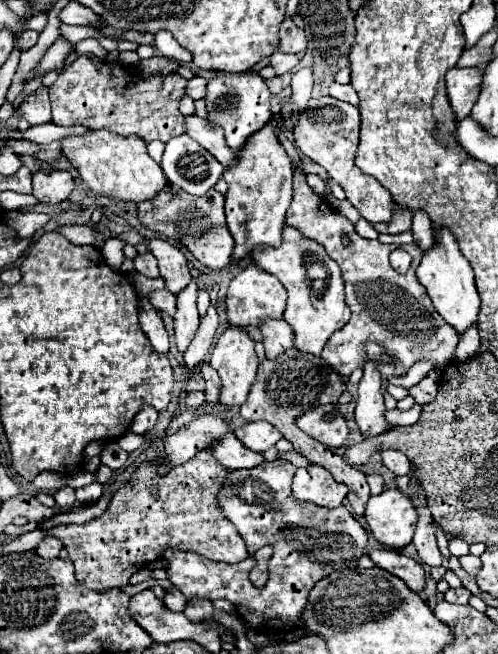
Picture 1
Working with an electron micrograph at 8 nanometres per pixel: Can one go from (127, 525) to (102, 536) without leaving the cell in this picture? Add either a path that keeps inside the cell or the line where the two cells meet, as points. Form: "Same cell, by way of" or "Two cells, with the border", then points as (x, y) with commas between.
Same cell, by way of (106, 531)

